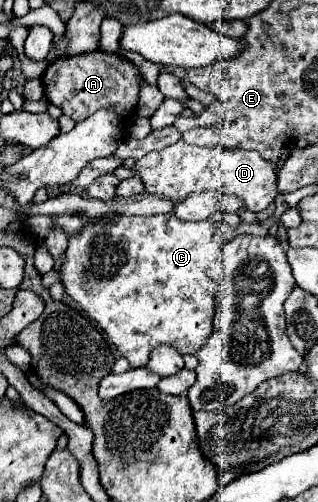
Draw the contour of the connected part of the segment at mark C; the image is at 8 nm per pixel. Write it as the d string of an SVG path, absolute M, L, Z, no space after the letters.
M158 214L158 216L118 216L112 218L106 224L98 224L98 222L88 222L80 232L72 234L68 238L68 248L64 252L64 260L60 266L60 278L64 282L64 290L66 294L78 302L88 318L92 322L98 324L99 331L105 339L112 344L115 349L130 360L132 368L140 368L148 364L148 356L152 352L152 348L160 346L160 344L168 344L168 346L176 346L176 350L180 354L194 354L202 344L204 338L208 338L208 334L212 332L212 318L214 318L214 296L216 296L216 286L222 280L222 248L224 248L226 240L218 230L216 222L210 220L202 220L202 222L182 222L178 220L174 214Z

